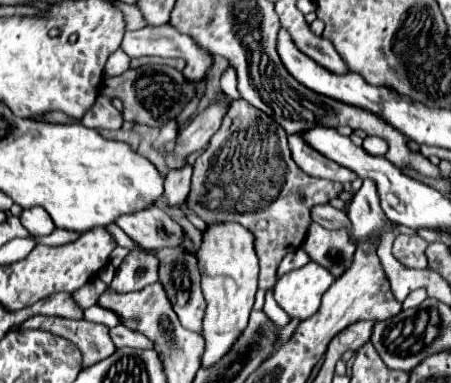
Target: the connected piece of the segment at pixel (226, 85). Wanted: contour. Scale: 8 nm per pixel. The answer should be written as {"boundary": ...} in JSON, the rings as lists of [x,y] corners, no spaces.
{"boundary":[[[232,65],[222,73],[222,79],[220,79],[220,85],[222,85],[222,89],[226,91],[226,95],[230,97],[230,99],[236,99],[236,97],[240,97],[240,93],[238,93],[238,89],[236,89],[236,79],[234,79],[234,73],[232,73]]]}

